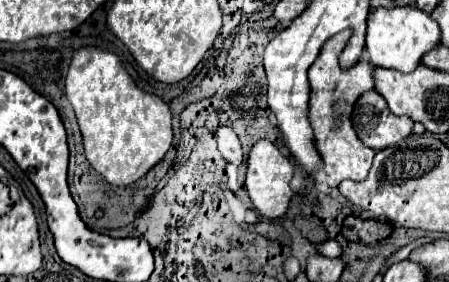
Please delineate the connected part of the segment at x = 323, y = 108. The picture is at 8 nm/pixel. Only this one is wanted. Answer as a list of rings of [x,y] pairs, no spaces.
[[[344,30],[336,36],[332,36],[322,46],[316,62],[308,70],[308,80],[310,80],[310,88],[312,88],[310,104],[308,104],[308,120],[314,130],[316,150],[322,158],[322,168],[312,172],[310,176],[316,182],[326,182],[332,188],[336,188],[342,180],[354,180],[354,182],[364,180],[368,176],[368,170],[370,170],[372,158],[374,158],[374,150],[360,142],[360,138],[356,136],[352,122],[350,122],[350,112],[352,112],[358,96],[368,90],[374,90],[374,76],[372,76],[374,66],[370,64],[370,60],[366,56],[362,56],[352,68],[348,68],[348,70],[340,68],[338,58],[340,58],[344,46],[348,44],[350,36],[352,36],[350,30]]]

